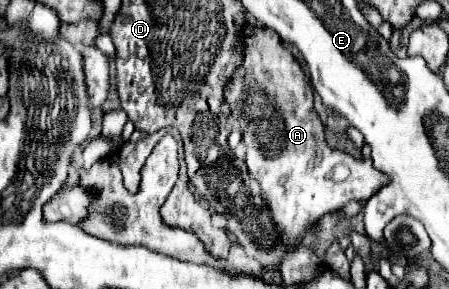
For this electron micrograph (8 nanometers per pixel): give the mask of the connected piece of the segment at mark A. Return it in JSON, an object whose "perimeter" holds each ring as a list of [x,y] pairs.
{"perimeter":[[[250,24],[246,34],[246,58],[242,68],[236,70],[232,84],[228,86],[226,104],[236,114],[244,132],[244,144],[248,150],[246,166],[250,176],[260,184],[260,194],[264,206],[270,212],[272,224],[280,232],[282,242],[288,248],[294,248],[304,232],[324,214],[340,210],[348,202],[360,202],[374,196],[384,186],[384,174],[376,170],[370,160],[358,160],[346,152],[328,148],[324,140],[324,124],[312,106],[312,88],[308,78],[304,76],[294,56],[282,46],[282,40],[276,36],[276,32]]]}

